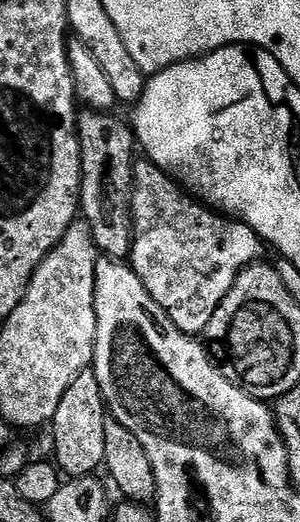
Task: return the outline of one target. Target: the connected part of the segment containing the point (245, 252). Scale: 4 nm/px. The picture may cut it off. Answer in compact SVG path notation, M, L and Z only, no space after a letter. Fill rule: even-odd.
M146 159L133 165L129 216L133 234L131 270L181 331L206 334L213 311L221 307L221 299L229 295L237 275L262 258L264 241L244 221L220 215L204 205Z

